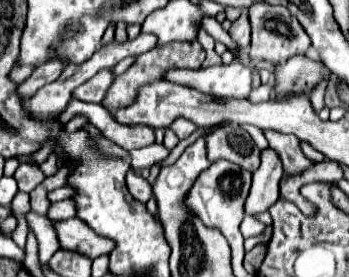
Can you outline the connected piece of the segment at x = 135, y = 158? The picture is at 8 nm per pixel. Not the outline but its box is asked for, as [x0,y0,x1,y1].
[130,144,170,170]

